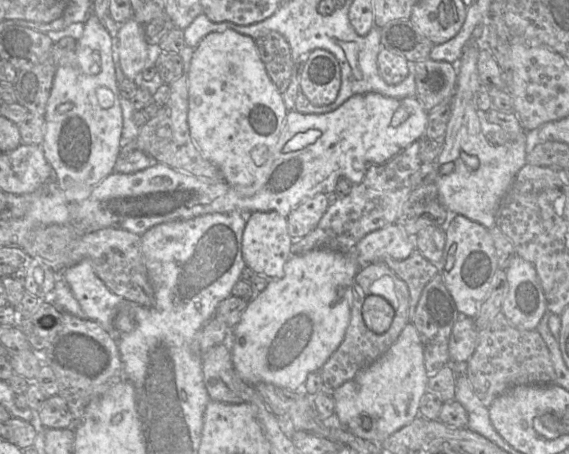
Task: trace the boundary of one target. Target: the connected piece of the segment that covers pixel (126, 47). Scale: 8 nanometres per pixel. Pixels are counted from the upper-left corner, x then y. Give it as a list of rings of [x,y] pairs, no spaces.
[[[131,17],[119,26],[116,39],[120,64],[125,77],[153,95],[165,83],[157,73],[150,81],[143,78],[142,70],[145,68],[150,47],[145,39],[145,26]]]

